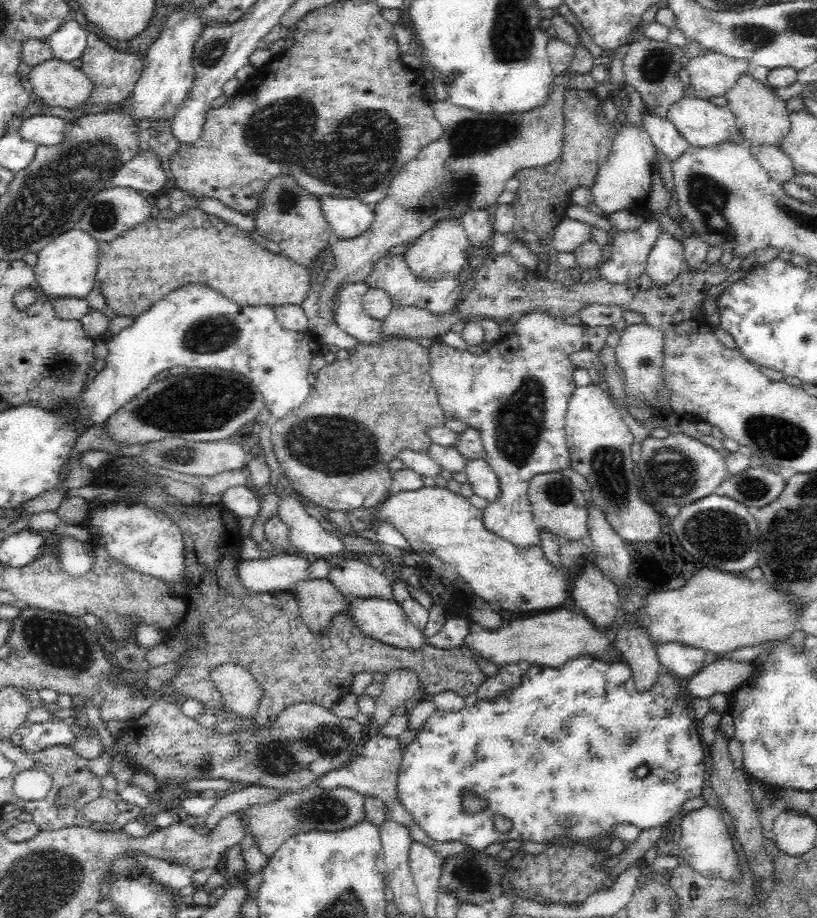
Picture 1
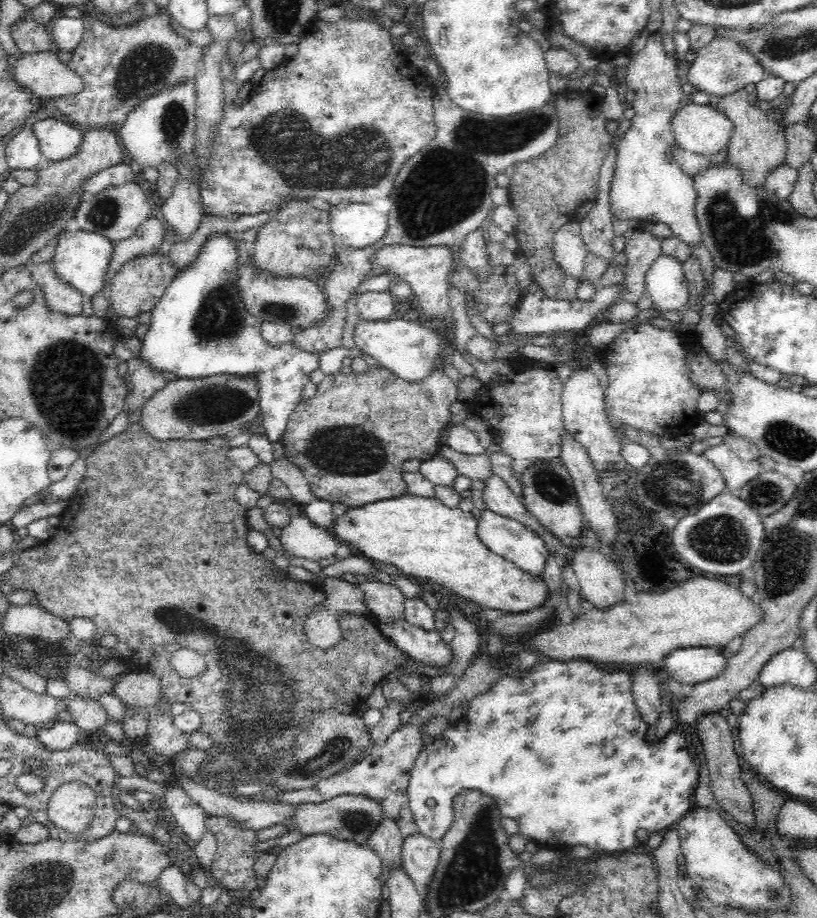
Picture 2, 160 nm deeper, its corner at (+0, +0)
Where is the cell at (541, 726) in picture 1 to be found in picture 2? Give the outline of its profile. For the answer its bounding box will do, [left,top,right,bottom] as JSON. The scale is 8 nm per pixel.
[407,659,699,855]

